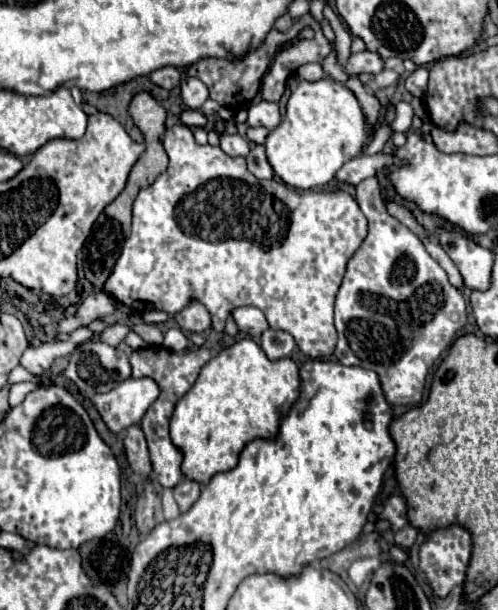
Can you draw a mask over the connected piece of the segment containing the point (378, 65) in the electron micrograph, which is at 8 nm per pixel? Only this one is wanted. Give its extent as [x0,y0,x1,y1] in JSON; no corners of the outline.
[346,51,384,75]

